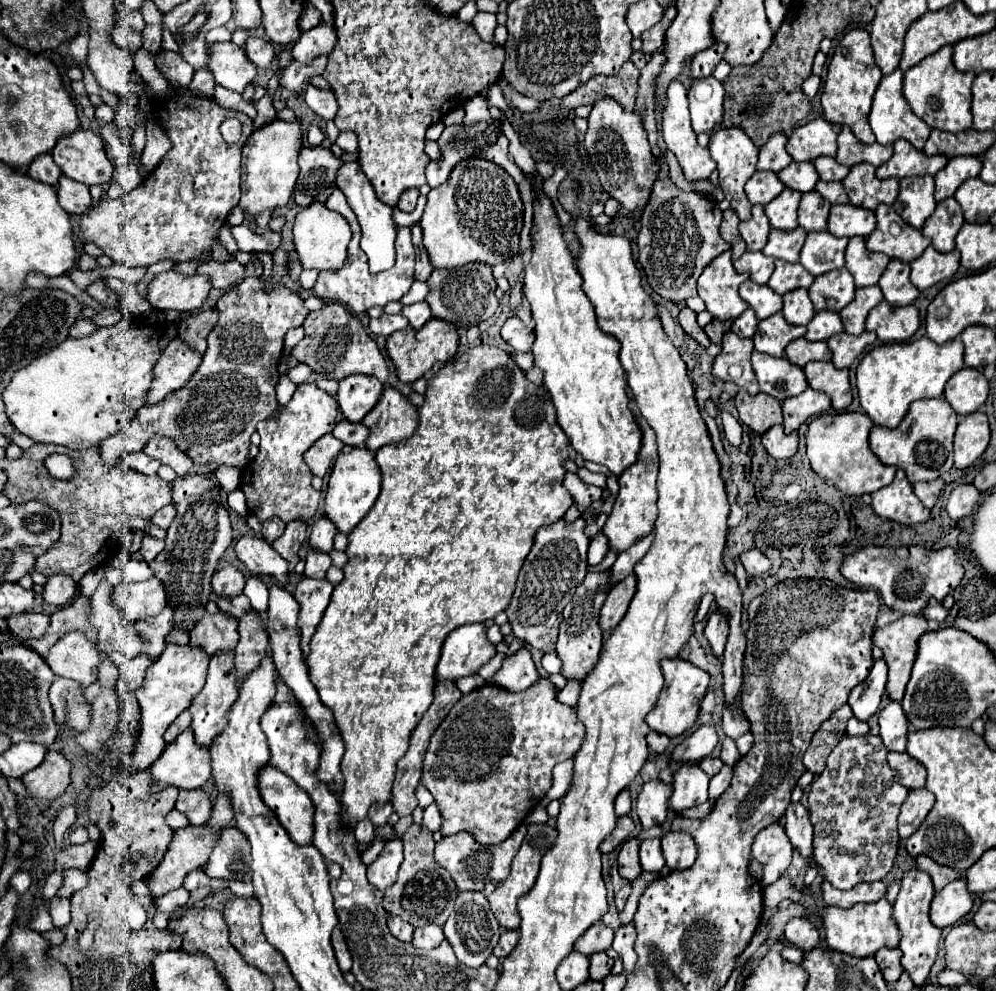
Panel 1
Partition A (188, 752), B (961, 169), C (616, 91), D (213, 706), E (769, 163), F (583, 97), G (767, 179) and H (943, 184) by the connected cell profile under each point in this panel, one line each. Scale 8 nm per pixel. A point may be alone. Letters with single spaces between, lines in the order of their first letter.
A
B H
C F
D
E
G

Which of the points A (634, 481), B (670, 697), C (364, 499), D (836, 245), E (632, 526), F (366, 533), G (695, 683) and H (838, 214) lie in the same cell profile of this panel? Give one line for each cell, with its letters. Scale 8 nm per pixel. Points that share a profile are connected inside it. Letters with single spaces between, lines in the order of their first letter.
A E
B G
C
D
F
H

